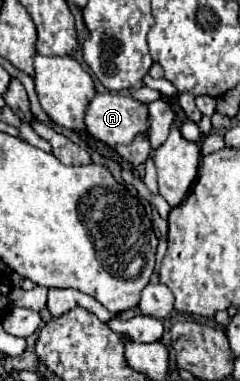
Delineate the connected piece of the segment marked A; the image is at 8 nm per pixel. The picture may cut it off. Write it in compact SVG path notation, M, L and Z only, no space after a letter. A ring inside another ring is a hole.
M104 92L104 94L96 94L90 100L86 114L84 114L84 124L86 124L86 132L92 138L108 146L130 144L136 134L148 132L148 110L144 104L136 102L132 96L118 94L118 92Z

